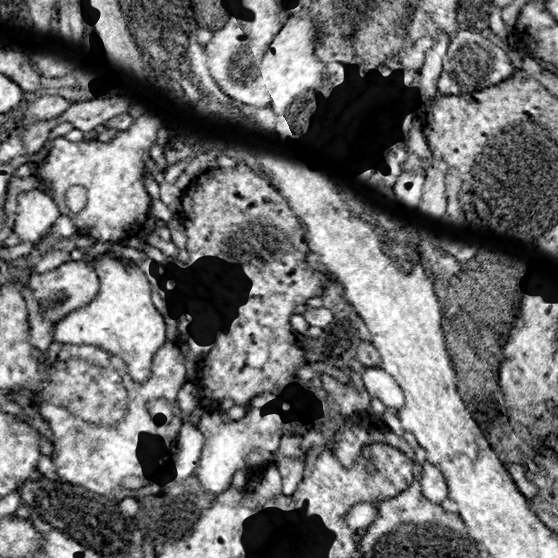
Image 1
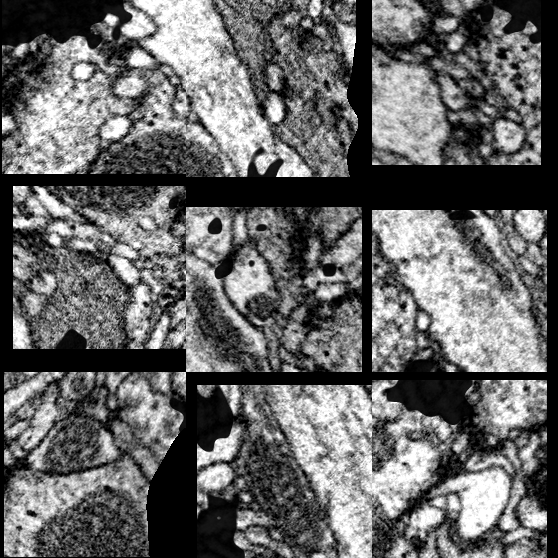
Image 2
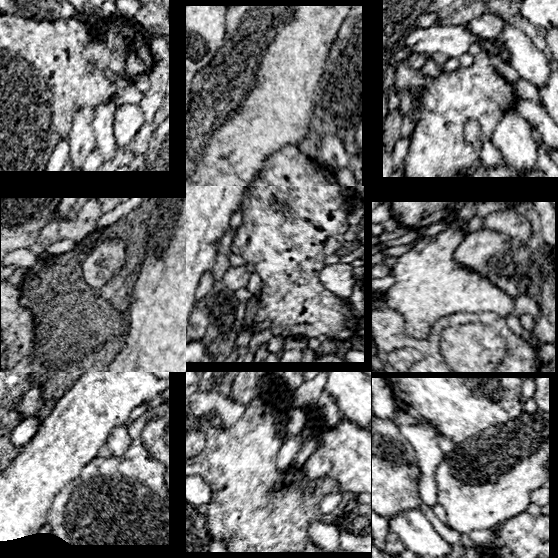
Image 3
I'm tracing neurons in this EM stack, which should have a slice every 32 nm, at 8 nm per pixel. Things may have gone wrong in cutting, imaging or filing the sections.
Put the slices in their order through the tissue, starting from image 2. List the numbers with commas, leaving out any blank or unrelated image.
2, 3, 1

